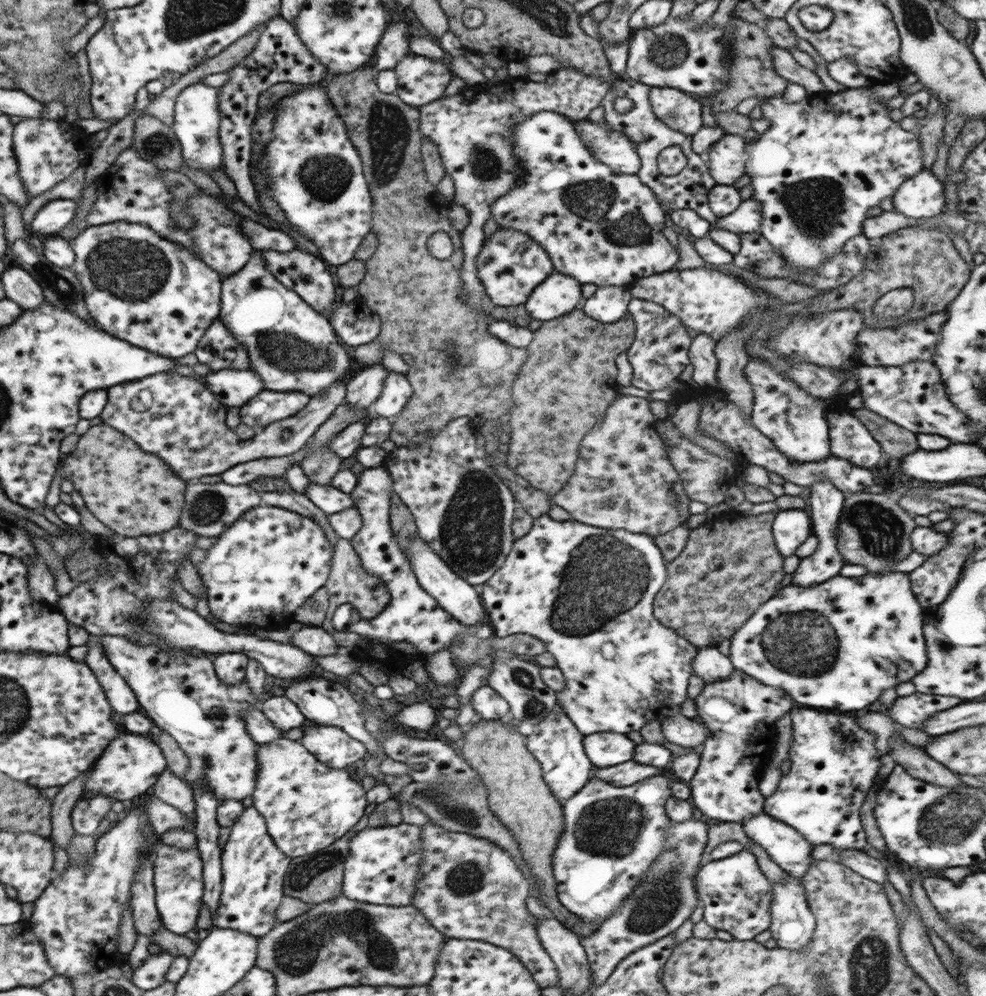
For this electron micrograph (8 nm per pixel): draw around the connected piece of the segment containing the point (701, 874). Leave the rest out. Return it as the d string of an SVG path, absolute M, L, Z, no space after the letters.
M743 848L740 852L723 858L722 860L705 861L705 865L697 872L696 887L700 903L704 908L704 921L716 931L730 932L736 940L752 940L760 932L769 930L771 924L771 902L773 899L773 885L762 874L755 854Z

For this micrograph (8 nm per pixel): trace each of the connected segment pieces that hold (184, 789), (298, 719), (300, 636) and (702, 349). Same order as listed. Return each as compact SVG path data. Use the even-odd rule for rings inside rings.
M166 768L154 786L154 795L183 812L195 824L195 802L191 788Z
M268 696L260 704L260 710L270 718L274 728L286 732L298 728L306 718L300 713L298 706L287 696Z
M302 625L300 630L294 631L292 645L298 646L310 656L334 656L339 649L334 637L325 629L314 625Z
M699 334L690 340L687 353L694 366L693 379L701 386L717 386L715 346L718 340L711 335Z

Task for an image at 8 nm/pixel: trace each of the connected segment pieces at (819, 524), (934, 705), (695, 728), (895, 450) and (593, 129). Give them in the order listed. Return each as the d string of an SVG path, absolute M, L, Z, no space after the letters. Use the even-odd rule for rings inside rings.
M819 480L816 484L810 486L810 507L812 514L811 523L815 537L818 539L816 550L809 556L801 559L798 568L794 571L792 584L801 587L809 587L822 584L830 578L840 575L842 566L846 560L838 550L839 537L839 518L841 518L842 508L845 503L846 494L838 490L831 482Z
M916 692L910 696L898 697L890 707L888 716L894 723L906 728L922 729L922 725L936 713L958 706L958 696L940 696Z
M683 715L670 718L661 726L663 735L669 742L690 749L699 749L705 738L711 735L697 719L686 718Z
M864 407L854 410L854 414L866 425L874 440L880 444L881 450L886 452L893 462L919 450L917 435L913 432Z
M590 119L576 121L573 128L591 154L614 173L637 175L640 171L640 155L627 134Z

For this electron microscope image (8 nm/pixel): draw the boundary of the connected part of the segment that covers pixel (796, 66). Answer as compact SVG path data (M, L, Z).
M771 46L771 57L774 59L776 72L788 82L804 86L809 94L824 91L824 83L813 70L805 69L790 51L778 46Z

